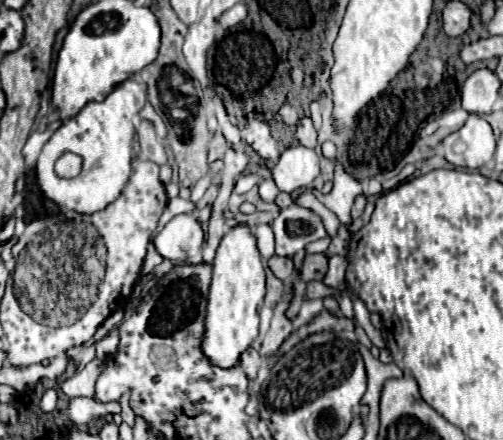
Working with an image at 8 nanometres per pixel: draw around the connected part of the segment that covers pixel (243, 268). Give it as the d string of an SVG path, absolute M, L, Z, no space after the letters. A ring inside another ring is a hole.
M239 223L231 227L219 243L213 259L213 283L209 291L203 353L213 365L233 367L239 355L259 335L259 311L265 297L265 269L251 227Z

